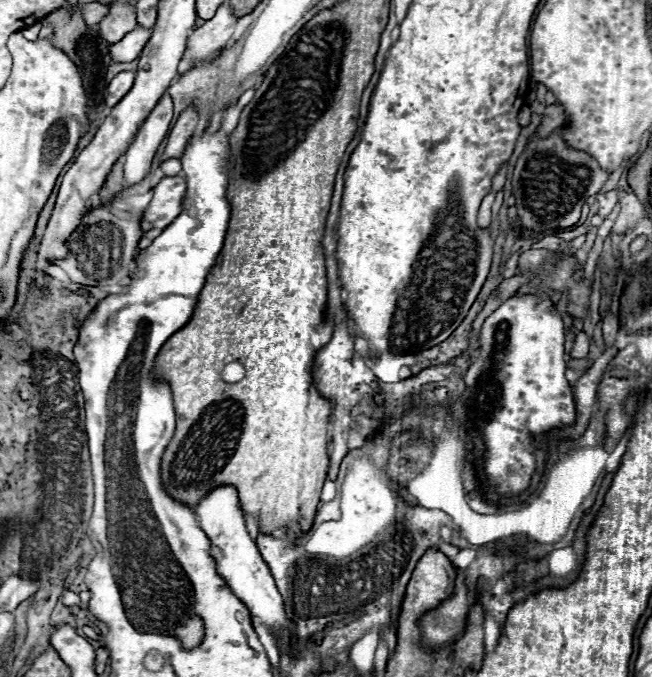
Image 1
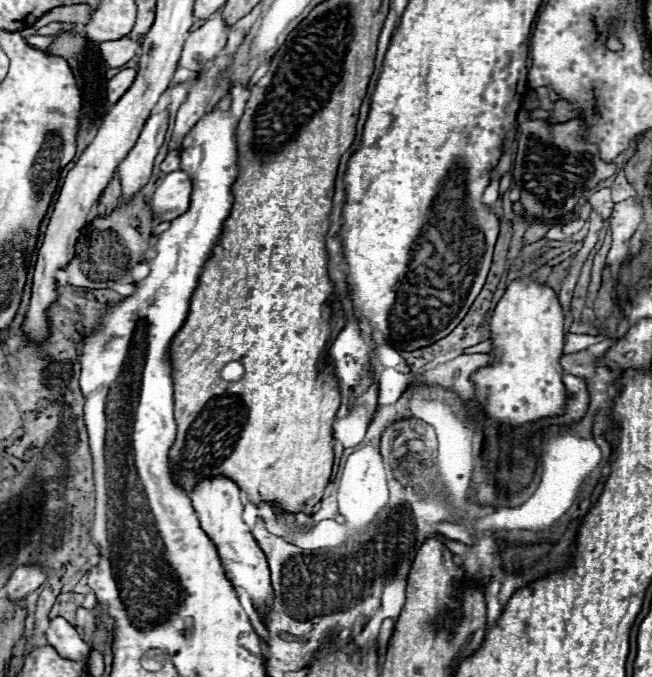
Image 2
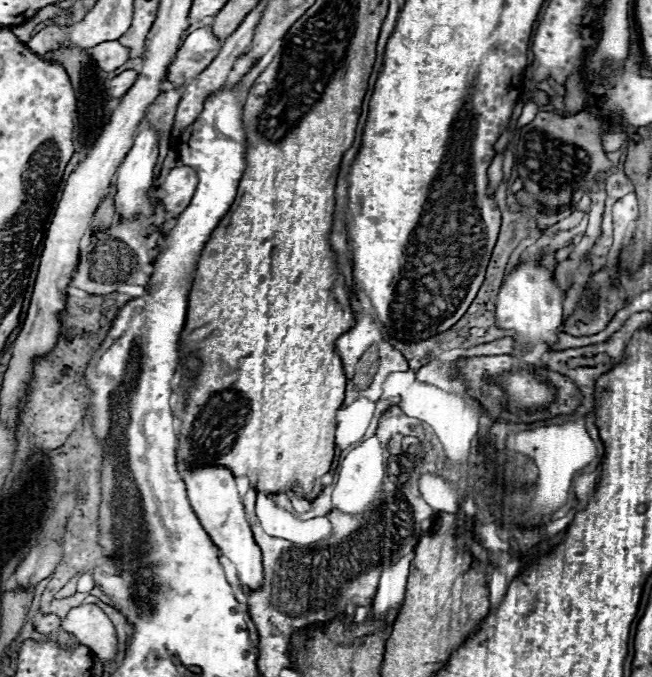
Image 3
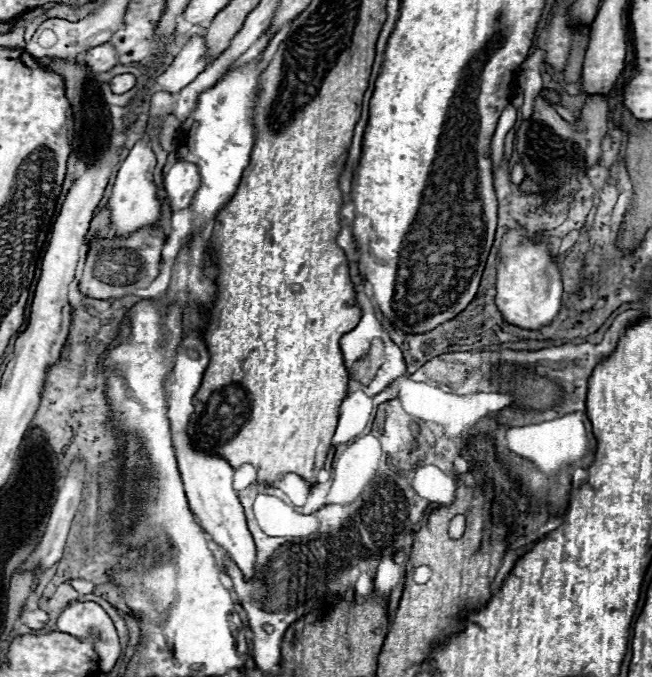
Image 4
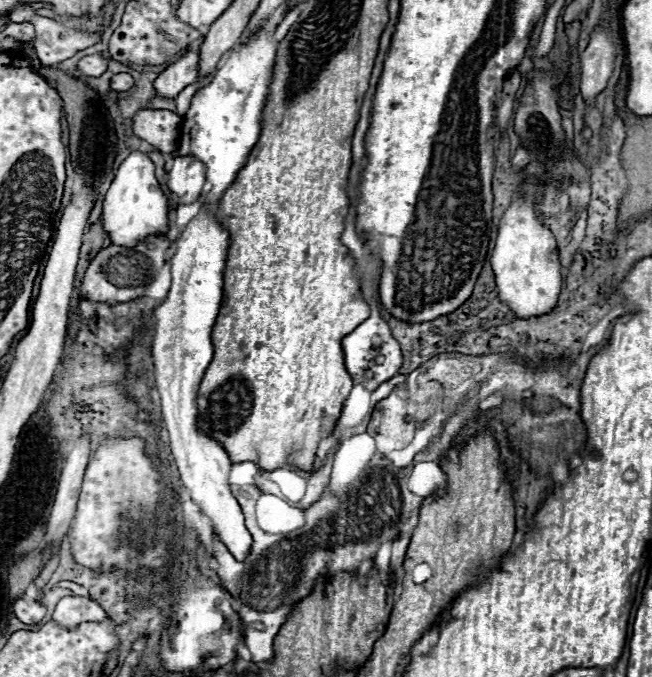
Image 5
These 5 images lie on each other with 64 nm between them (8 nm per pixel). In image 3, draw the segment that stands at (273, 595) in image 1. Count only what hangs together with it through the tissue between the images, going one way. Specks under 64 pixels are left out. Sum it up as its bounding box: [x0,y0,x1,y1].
[184,466,264,588]

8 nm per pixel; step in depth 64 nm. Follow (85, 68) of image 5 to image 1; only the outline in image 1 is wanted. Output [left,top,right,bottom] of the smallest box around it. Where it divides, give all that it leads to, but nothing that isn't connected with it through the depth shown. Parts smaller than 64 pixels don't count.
[108,28,152,62]

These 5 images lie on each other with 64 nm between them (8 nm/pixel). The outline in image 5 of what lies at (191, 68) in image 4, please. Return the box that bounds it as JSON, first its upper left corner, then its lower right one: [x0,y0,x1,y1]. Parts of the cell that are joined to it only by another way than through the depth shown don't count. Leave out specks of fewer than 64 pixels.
[154,52,198,98]

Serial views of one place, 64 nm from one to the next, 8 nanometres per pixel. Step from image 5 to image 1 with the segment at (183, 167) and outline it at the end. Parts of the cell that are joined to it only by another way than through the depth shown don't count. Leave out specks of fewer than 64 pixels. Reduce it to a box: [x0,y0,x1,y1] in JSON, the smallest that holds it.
[144,176,184,228]

